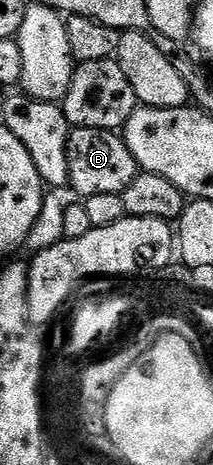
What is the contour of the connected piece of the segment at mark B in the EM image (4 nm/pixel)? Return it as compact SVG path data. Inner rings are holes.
M72 127L67 138L69 157L69 187L75 190L80 200L97 197L97 193L122 195L135 178L140 175L138 161L129 153L129 145L122 134L105 129L85 129Z

